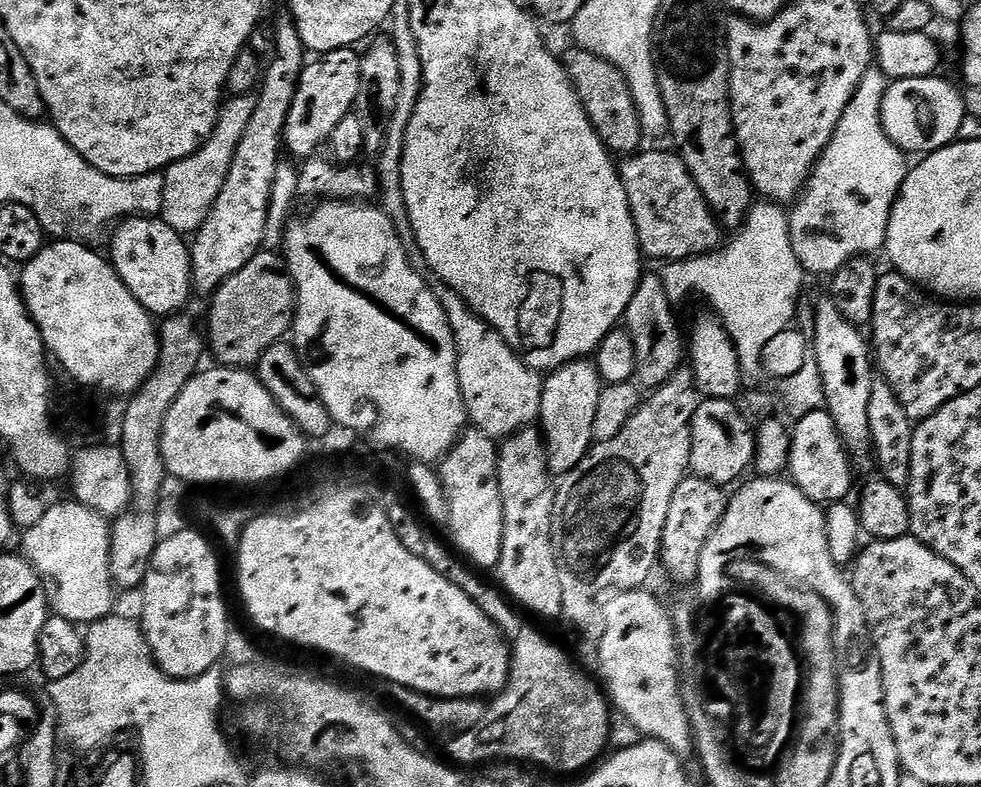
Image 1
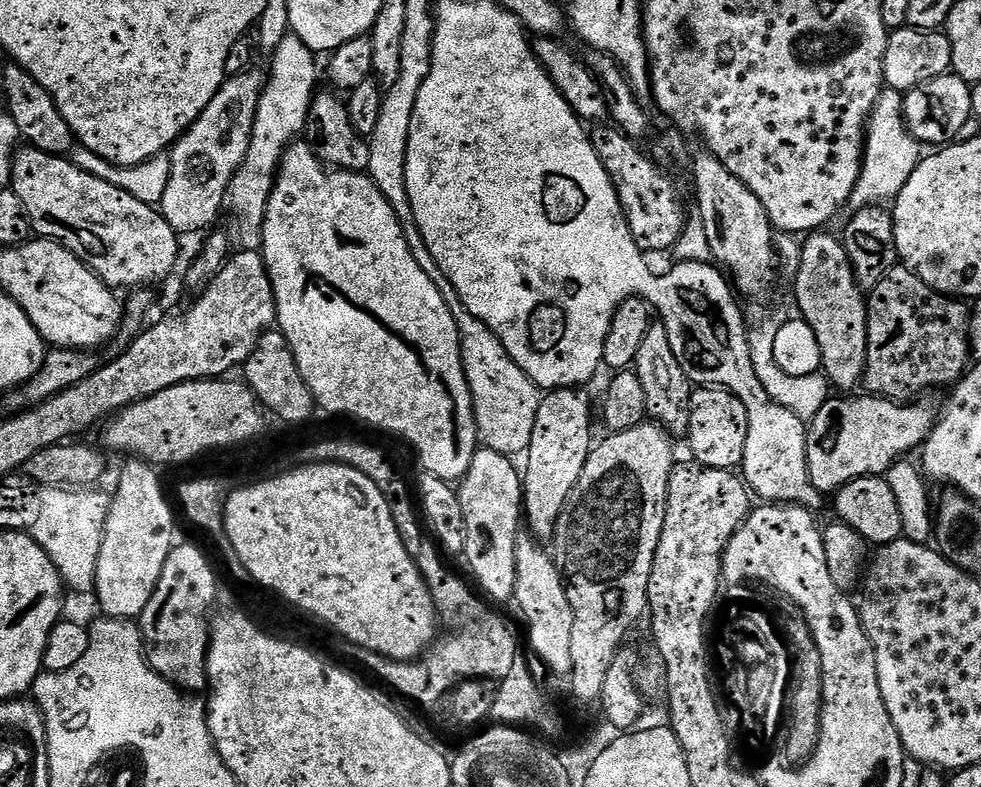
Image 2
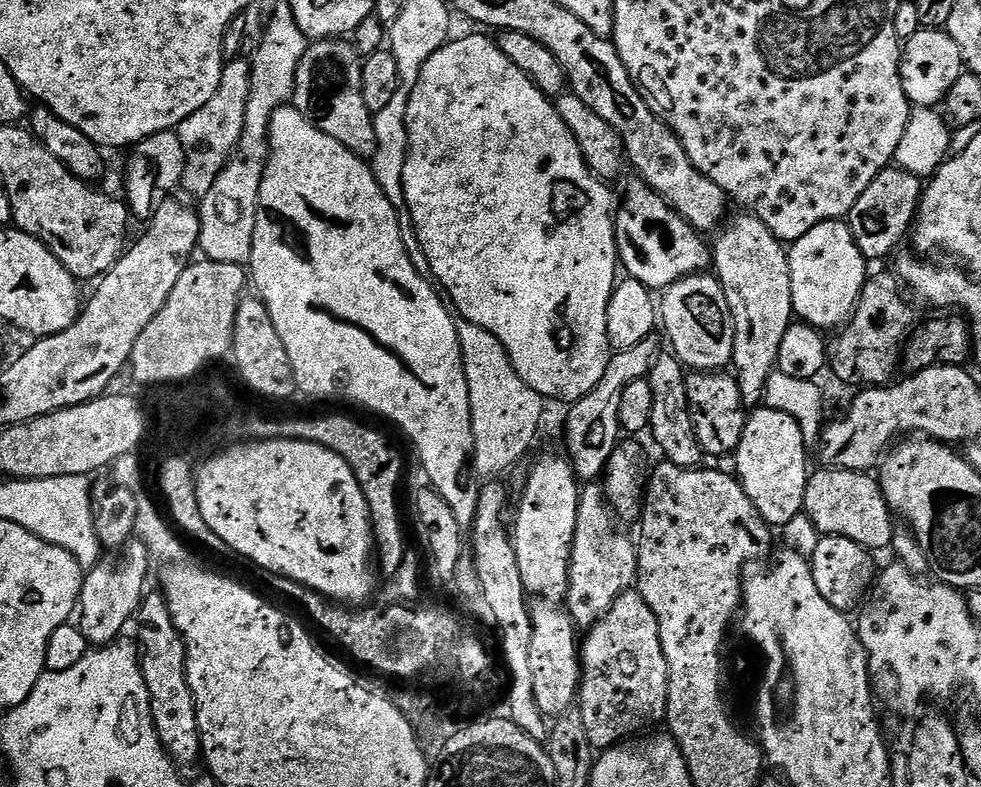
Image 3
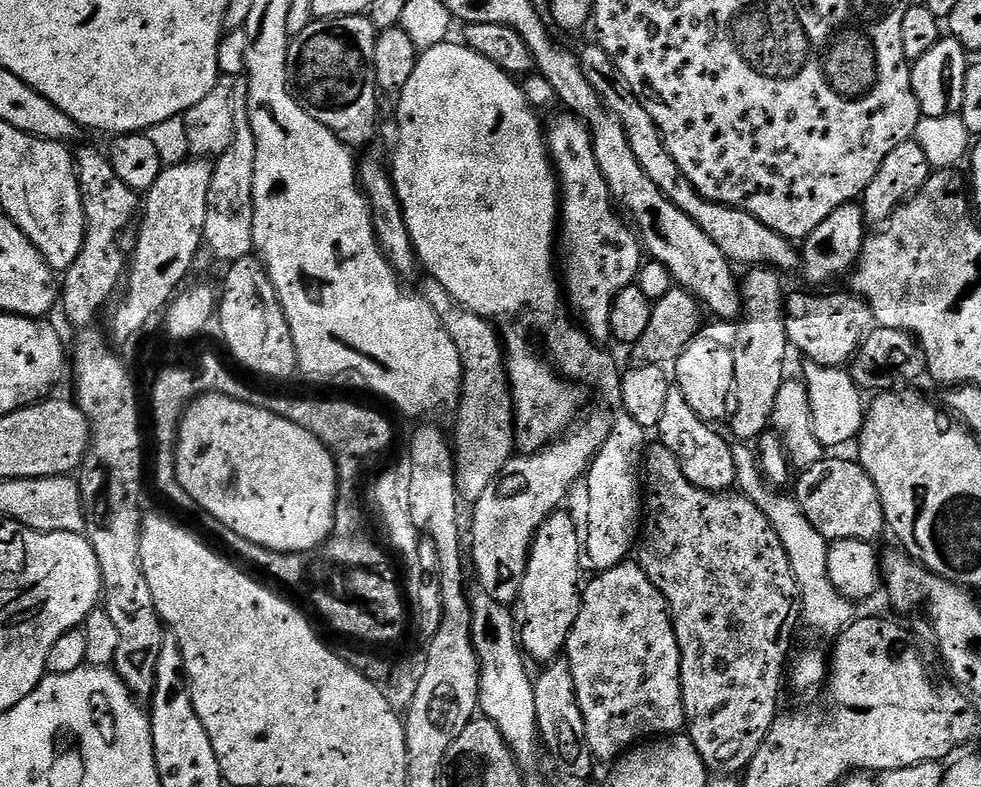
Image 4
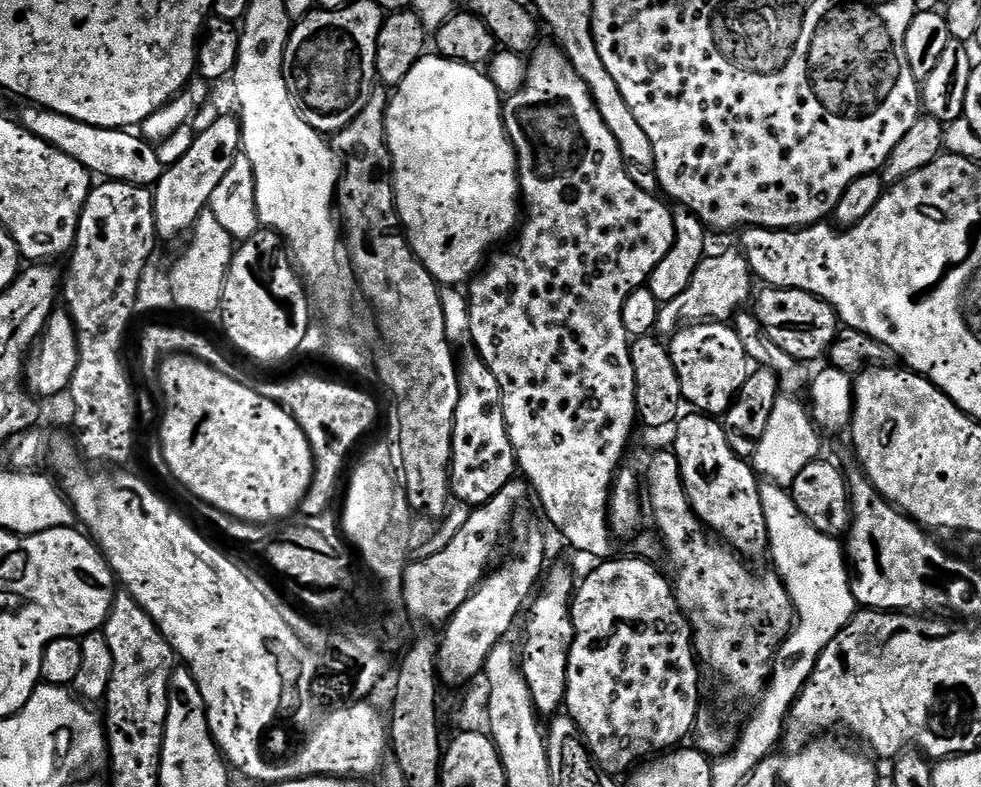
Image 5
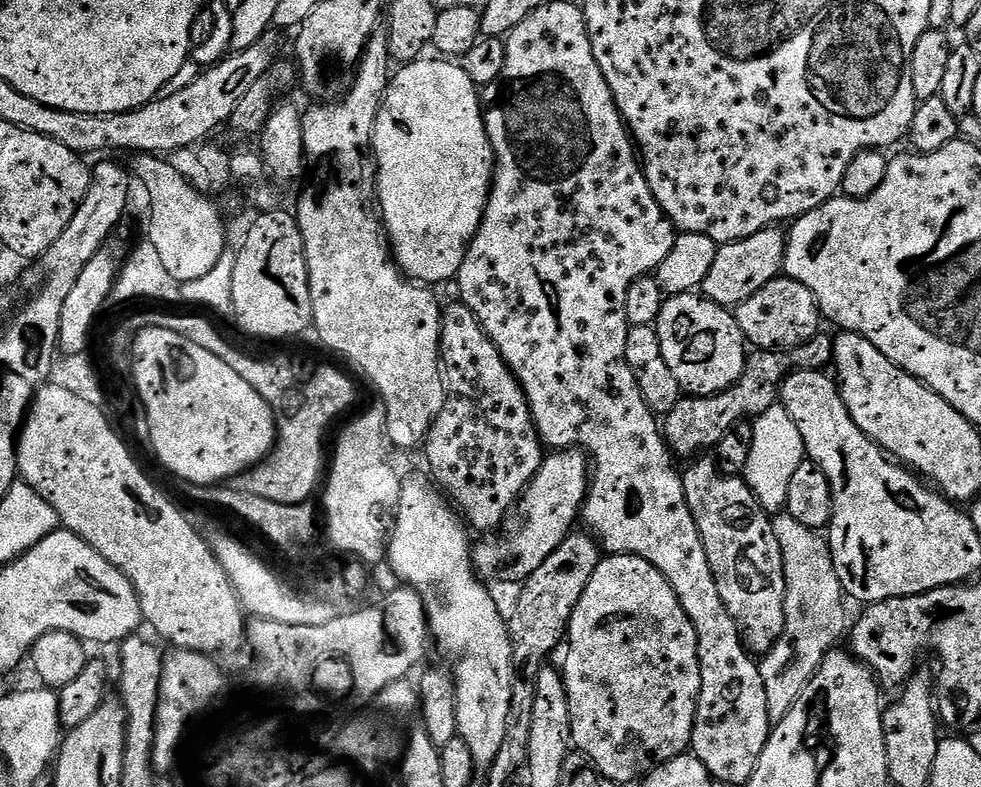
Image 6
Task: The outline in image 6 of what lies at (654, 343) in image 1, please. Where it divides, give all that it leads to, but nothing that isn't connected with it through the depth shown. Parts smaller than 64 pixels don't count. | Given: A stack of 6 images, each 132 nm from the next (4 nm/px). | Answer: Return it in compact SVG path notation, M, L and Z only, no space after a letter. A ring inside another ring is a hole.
M696 458L687 469L683 469L686 502L694 514L694 522L702 534L702 542L706 546L706 558L710 562L710 570L714 574L714 582L718 586L718 594L722 594L722 602L730 610L734 622L740 631L740 638L749 653L765 654L782 638L786 626L787 580L783 572L783 552L775 536L773 517L764 513L765 505L756 497L747 479L727 476L725 469L715 460Z

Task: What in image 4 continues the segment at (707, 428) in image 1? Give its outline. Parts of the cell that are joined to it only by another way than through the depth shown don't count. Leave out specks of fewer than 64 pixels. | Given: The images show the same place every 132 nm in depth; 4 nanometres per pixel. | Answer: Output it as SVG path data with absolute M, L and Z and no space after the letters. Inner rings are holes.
M705 334L697 335L695 340L686 345L684 353L674 362L675 387L690 402L694 414L709 422L727 421L730 416L730 397L733 395L735 382L735 354L733 349L720 340L711 340Z

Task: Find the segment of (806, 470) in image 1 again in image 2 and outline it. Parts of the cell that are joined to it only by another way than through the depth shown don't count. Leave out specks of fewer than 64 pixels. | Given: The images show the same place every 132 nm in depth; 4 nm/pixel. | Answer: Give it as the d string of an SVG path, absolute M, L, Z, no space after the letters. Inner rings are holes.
M863 394L853 400L836 400L829 398L822 410L807 421L808 441L806 442L806 466L808 480L823 494L834 494L851 480L863 476L884 476L888 467L897 460L907 457L911 448L919 449L924 439L932 433L932 428L938 419L937 409L921 402L897 402L886 400L883 396Z

